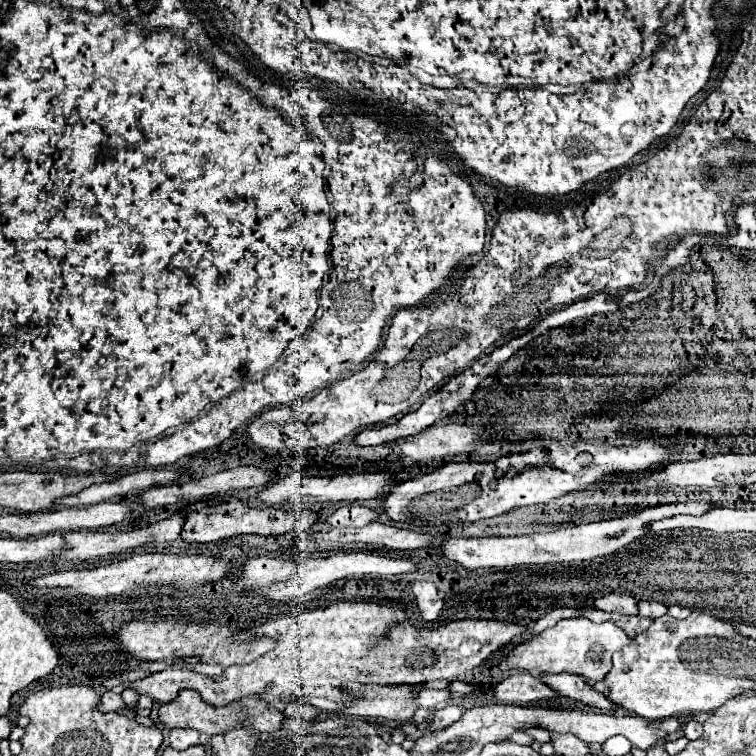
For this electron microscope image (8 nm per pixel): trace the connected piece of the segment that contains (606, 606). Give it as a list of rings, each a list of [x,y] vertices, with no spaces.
[[[607,593],[594,601],[594,607],[604,612],[620,612],[620,614],[638,614],[638,600],[632,594]]]

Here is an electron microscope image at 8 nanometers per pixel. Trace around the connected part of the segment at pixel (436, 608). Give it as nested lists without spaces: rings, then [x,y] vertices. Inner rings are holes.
[[[414,582],[412,592],[416,596],[418,608],[422,612],[424,620],[436,620],[442,610],[442,598],[438,594],[438,588],[432,582]]]

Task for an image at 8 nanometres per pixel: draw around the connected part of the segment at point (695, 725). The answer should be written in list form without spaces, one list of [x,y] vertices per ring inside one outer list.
[[[690,716],[688,722],[686,722],[686,726],[684,726],[684,736],[688,740],[696,740],[700,734],[702,734],[702,724],[694,716]]]

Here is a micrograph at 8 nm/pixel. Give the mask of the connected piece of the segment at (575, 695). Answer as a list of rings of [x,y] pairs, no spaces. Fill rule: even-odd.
[[[560,672],[560,674],[542,674],[540,676],[544,684],[548,684],[554,692],[558,692],[560,696],[566,696],[566,698],[572,698],[572,700],[578,700],[582,704],[588,704],[588,706],[594,706],[594,708],[602,708],[602,710],[608,710],[608,708],[614,708],[614,704],[600,692],[596,692],[590,684],[584,682],[582,676],[578,674],[570,674],[570,672]]]

